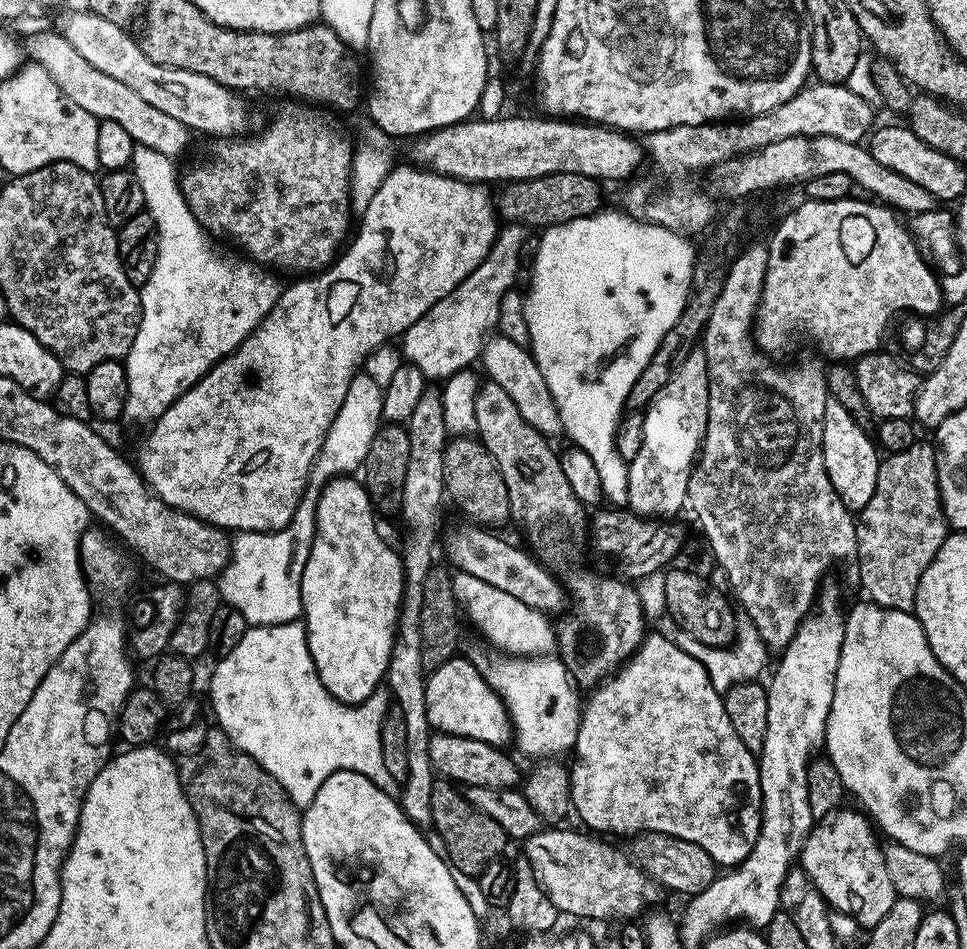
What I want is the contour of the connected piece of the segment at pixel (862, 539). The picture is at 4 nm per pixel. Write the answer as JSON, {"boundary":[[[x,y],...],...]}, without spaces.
{"boundary":[[[917,442],[914,446],[910,446],[910,450],[902,450],[901,452],[893,452],[885,455],[880,461],[878,482],[874,486],[874,494],[870,498],[870,502],[867,506],[859,509],[858,512],[858,519],[856,520],[856,554],[854,560],[855,563],[860,563],[860,584],[868,591],[867,599],[871,601],[871,603],[881,604],[883,608],[893,608],[894,610],[902,610],[903,612],[912,612],[913,609],[915,609],[918,582],[922,578],[926,566],[930,566],[930,562],[938,554],[942,542],[950,535],[950,525],[944,513],[944,503],[940,497],[940,483],[938,482],[938,470],[936,469],[938,452],[931,443],[929,444],[930,445],[924,444],[924,442]]]}

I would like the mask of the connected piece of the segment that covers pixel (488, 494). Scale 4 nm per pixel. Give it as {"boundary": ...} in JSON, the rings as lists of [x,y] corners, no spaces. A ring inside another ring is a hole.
{"boundary":[[[460,434],[444,445],[444,486],[451,503],[453,500],[468,515],[465,517],[469,521],[481,526],[509,523],[512,511],[506,482],[502,482],[502,474],[494,458],[479,439]]]}

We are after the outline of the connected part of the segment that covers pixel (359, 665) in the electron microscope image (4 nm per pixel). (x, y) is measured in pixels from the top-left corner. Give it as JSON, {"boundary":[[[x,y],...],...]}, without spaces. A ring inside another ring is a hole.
{"boundary":[[[337,475],[335,478],[327,481],[322,491],[320,491],[320,501],[316,507],[316,533],[314,534],[314,542],[310,550],[310,558],[306,558],[306,570],[302,570],[302,586],[300,587],[302,606],[304,607],[302,623],[306,630],[306,638],[308,639],[308,653],[310,658],[314,658],[316,673],[320,675],[320,681],[326,686],[326,690],[335,700],[340,700],[344,704],[360,704],[366,698],[370,698],[370,694],[374,691],[372,672],[387,673],[390,650],[396,637],[396,623],[400,617],[400,599],[404,596],[404,561],[401,553],[397,549],[395,552],[380,537],[380,532],[376,529],[377,513],[374,511],[374,505],[368,496],[368,490],[359,479],[352,479],[356,478],[353,478],[351,475]]]}

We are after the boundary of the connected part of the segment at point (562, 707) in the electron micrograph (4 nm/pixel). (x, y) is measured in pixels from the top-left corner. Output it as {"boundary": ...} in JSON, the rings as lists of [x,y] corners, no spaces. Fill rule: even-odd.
{"boundary":[[[472,648],[466,652],[466,656],[482,674],[487,684],[504,699],[508,717],[512,719],[515,747],[520,747],[526,755],[534,756],[533,758],[556,758],[560,756],[559,752],[571,753],[576,747],[580,729],[582,696],[580,700],[581,693],[559,655],[514,656],[499,650],[484,648]]]}

